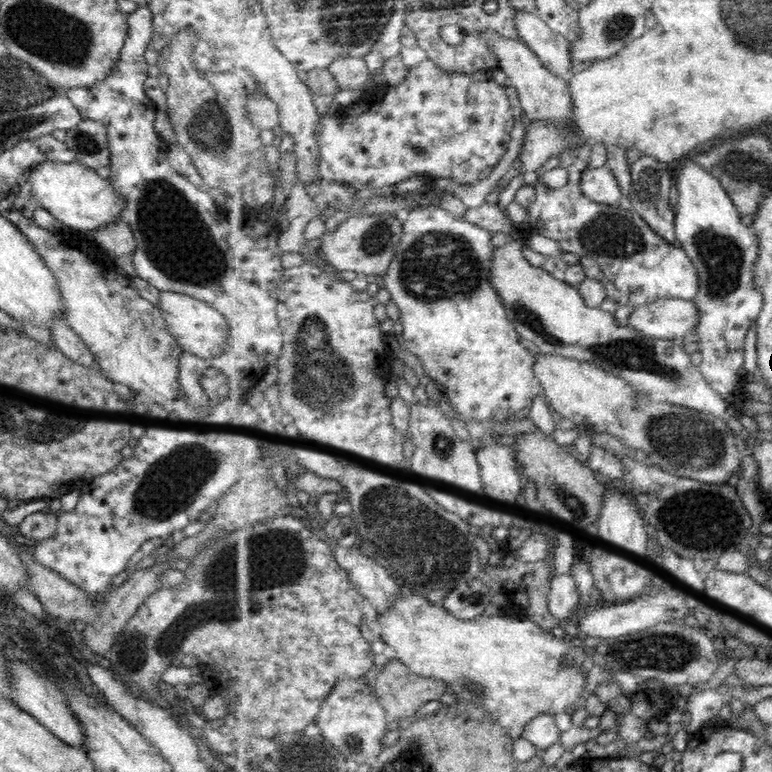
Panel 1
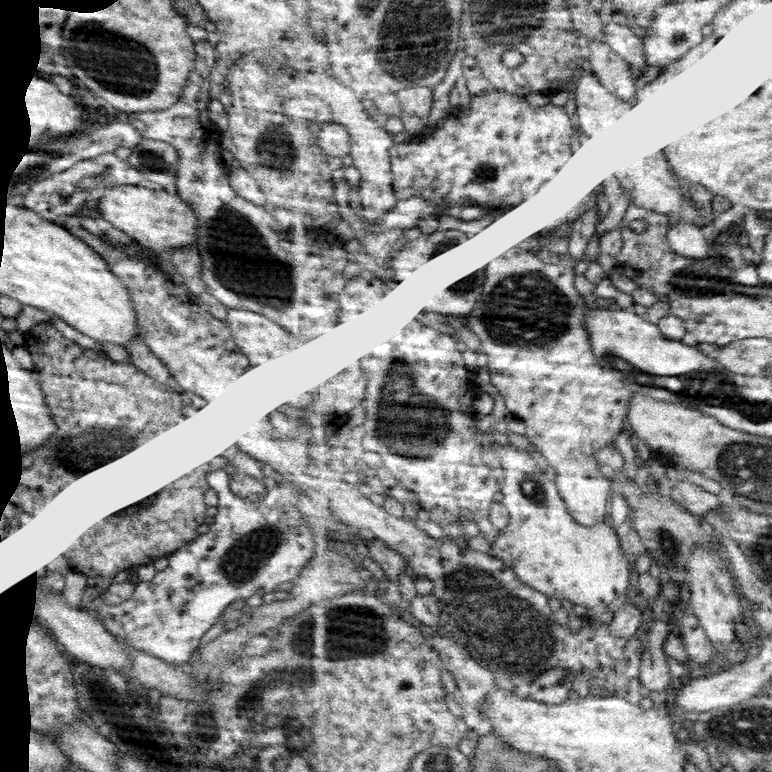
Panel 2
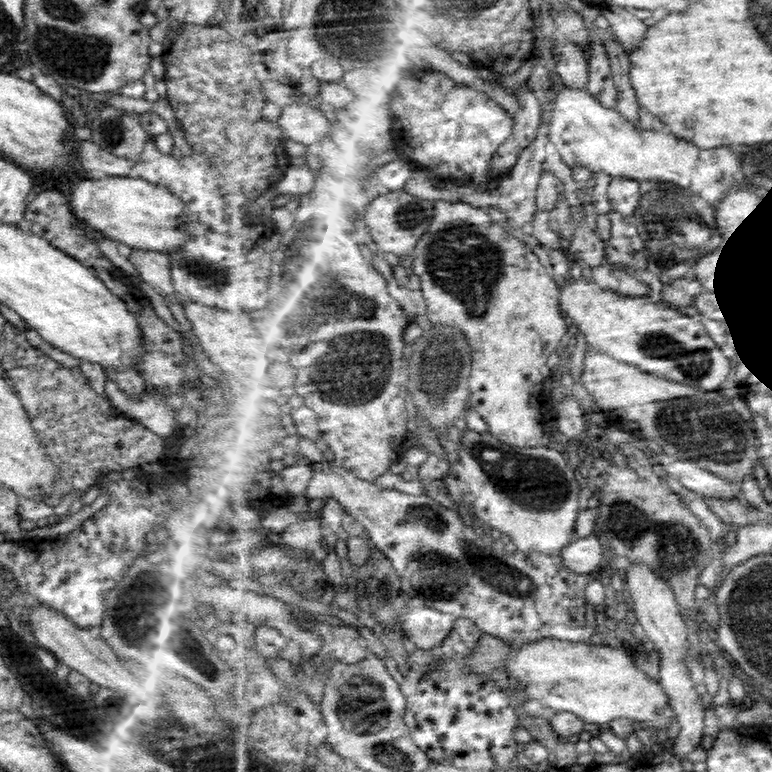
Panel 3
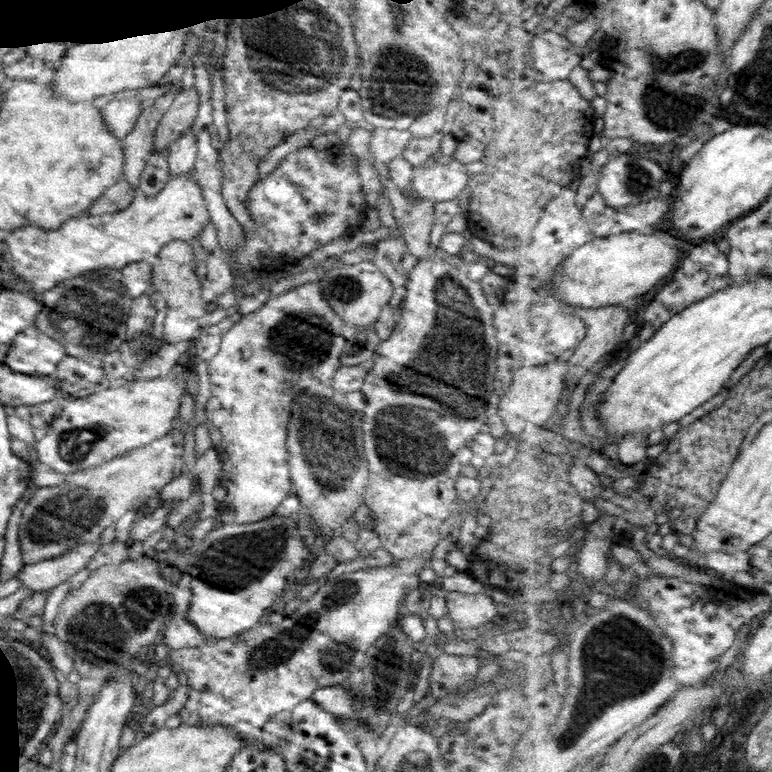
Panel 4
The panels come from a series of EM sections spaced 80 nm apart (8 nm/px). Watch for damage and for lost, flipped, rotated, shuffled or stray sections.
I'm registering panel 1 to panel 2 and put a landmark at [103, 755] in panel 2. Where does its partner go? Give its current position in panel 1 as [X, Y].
[23, 693]

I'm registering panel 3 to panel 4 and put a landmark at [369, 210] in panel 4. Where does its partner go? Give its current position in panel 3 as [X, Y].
[393, 135]

